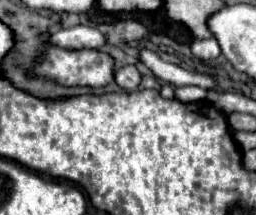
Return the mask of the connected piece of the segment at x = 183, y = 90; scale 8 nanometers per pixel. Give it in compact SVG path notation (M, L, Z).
M179 86L179 88L175 88L175 98L177 100L181 100L181 102L201 102L201 100L205 100L205 96L207 96L207 90L203 90L203 88L199 88L199 86Z

